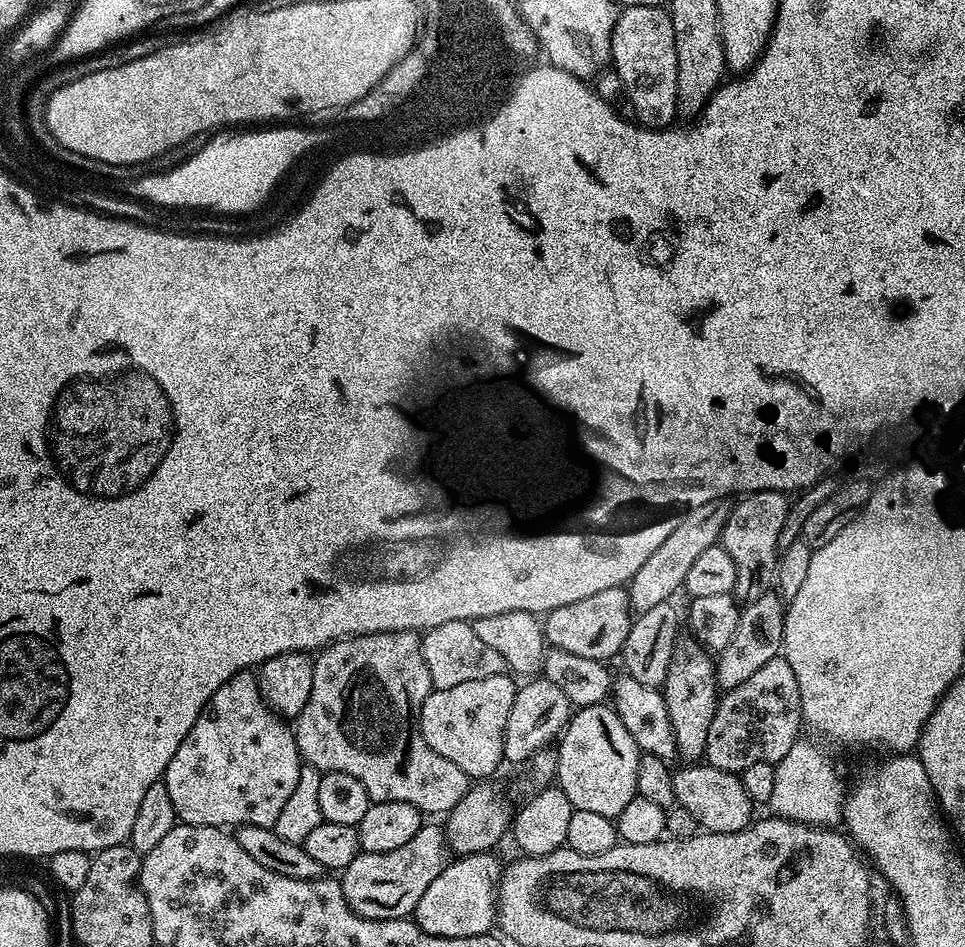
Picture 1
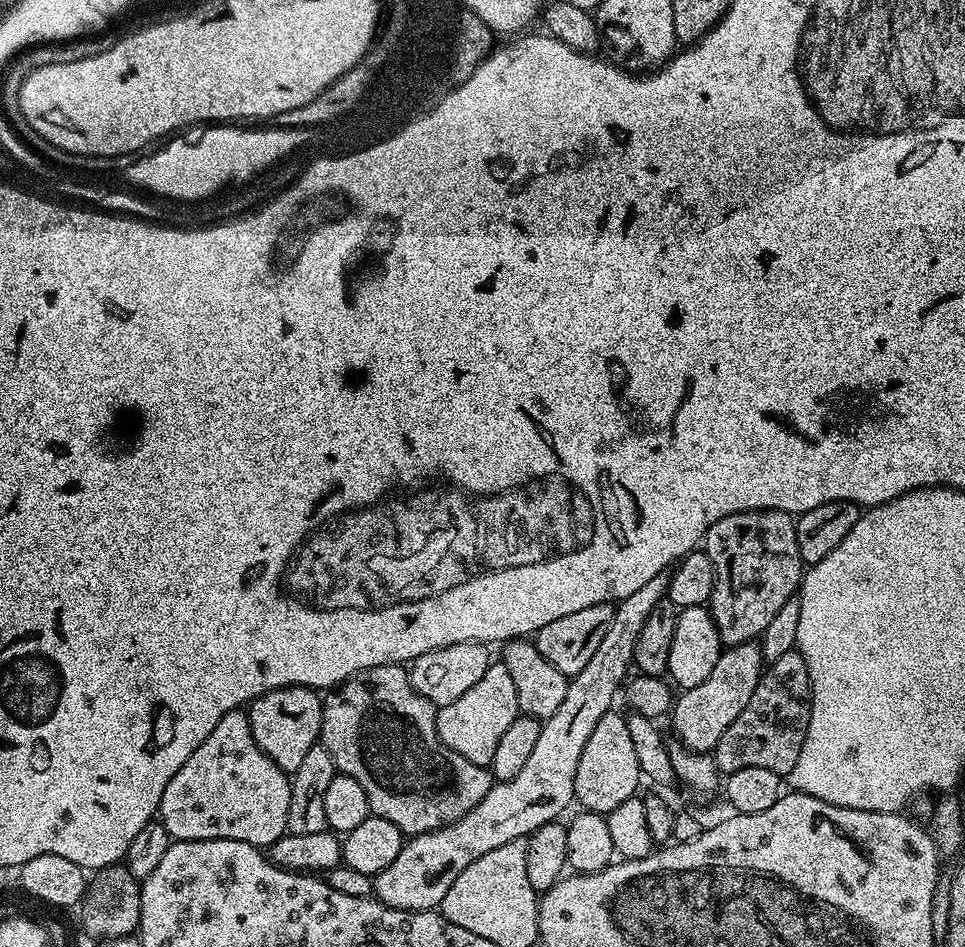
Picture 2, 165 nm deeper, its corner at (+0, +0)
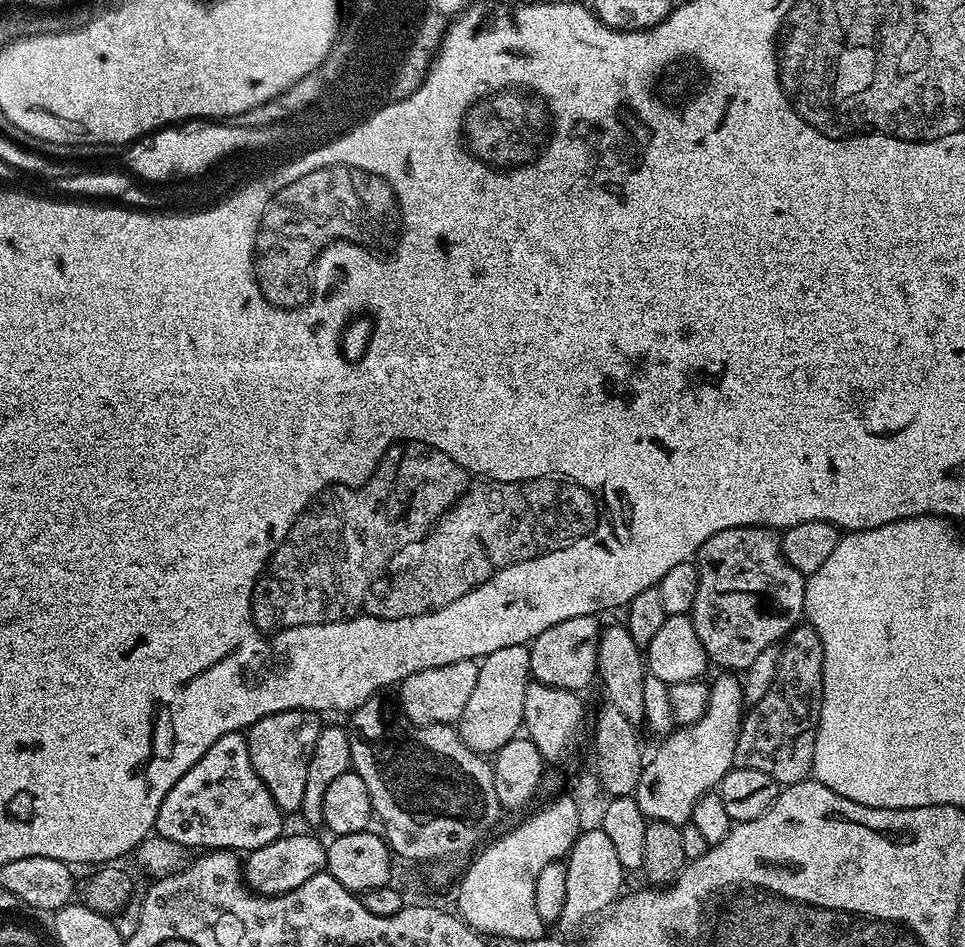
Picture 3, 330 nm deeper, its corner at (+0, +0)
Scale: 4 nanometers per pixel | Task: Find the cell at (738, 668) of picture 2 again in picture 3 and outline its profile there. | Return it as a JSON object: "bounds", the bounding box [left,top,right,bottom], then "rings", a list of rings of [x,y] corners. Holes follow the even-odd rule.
{"bounds":[634,674,745,826],"rings":[[[720,674],[716,681],[711,681],[708,690],[708,709],[698,722],[677,727],[667,734],[659,743],[660,749],[645,763],[642,774],[638,778],[638,786],[634,793],[638,802],[638,810],[642,812],[645,820],[658,821],[683,826],[692,818],[694,806],[703,796],[709,795],[713,790],[719,789],[722,778],[734,767],[734,750],[738,746],[738,734],[745,709],[742,683],[732,674]]]}

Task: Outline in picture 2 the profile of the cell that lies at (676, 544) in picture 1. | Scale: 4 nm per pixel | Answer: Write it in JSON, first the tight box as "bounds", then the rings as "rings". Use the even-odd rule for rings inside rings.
{"bounds":[373,575,667,912],"rings":[[[667,575],[650,578],[646,586],[634,590],[630,598],[615,605],[614,622],[610,622],[598,650],[594,650],[590,662],[569,679],[562,706],[541,723],[538,743],[526,766],[522,766],[514,778],[493,783],[486,798],[482,798],[470,814],[458,818],[458,822],[409,837],[395,861],[373,877],[373,893],[381,904],[407,912],[437,909],[454,879],[470,866],[470,862],[478,862],[482,854],[490,854],[490,850],[498,850],[498,846],[506,846],[506,842],[525,839],[542,826],[561,819],[568,803],[571,805],[574,800],[574,776],[578,774],[582,750],[586,750],[594,726],[598,726],[598,721],[606,713],[613,711],[612,699],[618,696],[622,685],[629,679],[628,668],[633,667],[634,642],[638,642],[642,622],[646,622],[656,603],[665,599],[667,590]]]}

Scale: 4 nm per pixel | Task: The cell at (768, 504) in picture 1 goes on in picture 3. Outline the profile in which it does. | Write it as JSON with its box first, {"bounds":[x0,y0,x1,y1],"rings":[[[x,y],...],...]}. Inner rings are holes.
{"bounds":[690,530,806,670],"rings":[[[722,530],[706,538],[694,563],[698,570],[698,598],[694,598],[690,615],[709,661],[720,670],[749,668],[762,650],[779,645],[801,623],[806,578],[786,562],[775,531]]]}

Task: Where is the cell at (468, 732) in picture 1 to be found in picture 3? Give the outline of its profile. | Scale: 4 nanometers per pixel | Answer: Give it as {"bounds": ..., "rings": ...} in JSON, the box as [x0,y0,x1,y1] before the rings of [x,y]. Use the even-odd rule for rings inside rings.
{"bounds":[458,645,532,754],"rings":[[[528,645],[502,646],[502,650],[494,650],[494,654],[483,657],[479,665],[478,682],[470,693],[470,702],[466,702],[466,710],[462,710],[458,731],[470,750],[495,754],[506,742],[517,739],[524,723],[526,690],[532,675]]]}

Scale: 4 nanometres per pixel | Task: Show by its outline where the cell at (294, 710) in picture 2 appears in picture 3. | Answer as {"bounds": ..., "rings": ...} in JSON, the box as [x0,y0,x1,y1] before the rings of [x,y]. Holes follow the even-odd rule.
{"bounds":[247,710,322,814],"rings":[[[286,710],[262,718],[247,729],[250,762],[258,778],[262,778],[266,790],[270,790],[270,798],[274,798],[280,811],[285,814],[300,812],[302,794],[306,794],[306,770],[322,727],[320,720],[321,717],[315,712]]]}

